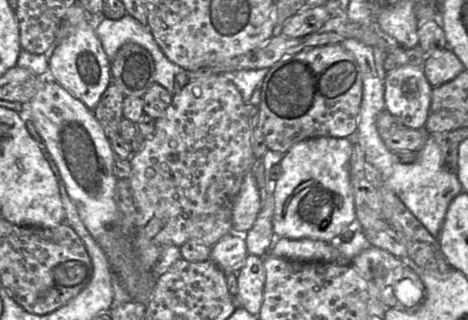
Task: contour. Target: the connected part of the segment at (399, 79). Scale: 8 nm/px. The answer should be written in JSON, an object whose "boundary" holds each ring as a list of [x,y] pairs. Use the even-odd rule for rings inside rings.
{"boundary":[[[401,65],[386,74],[385,109],[412,129],[422,129],[428,119],[432,86],[421,66]]]}

